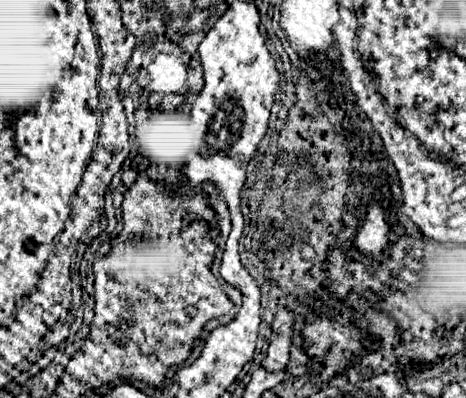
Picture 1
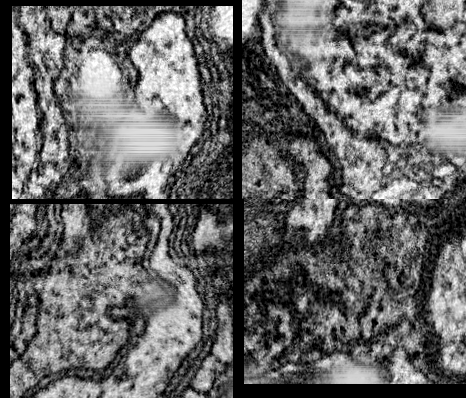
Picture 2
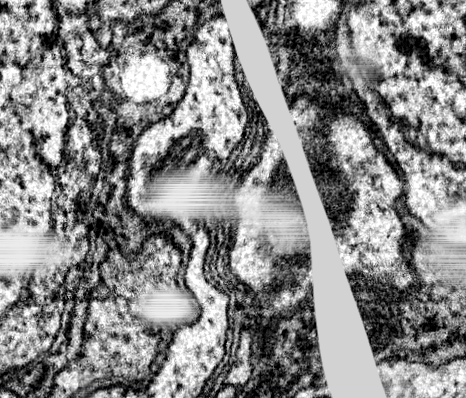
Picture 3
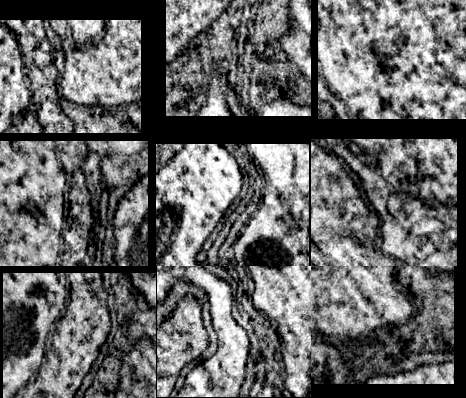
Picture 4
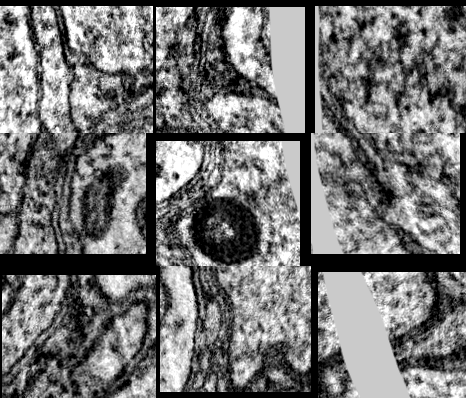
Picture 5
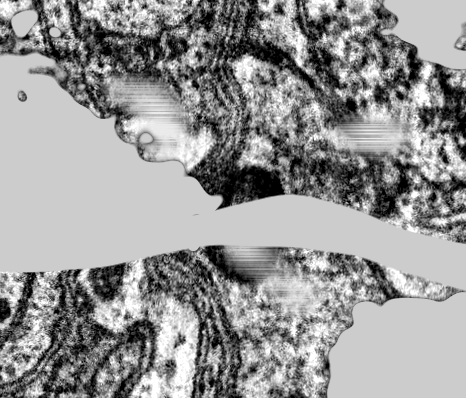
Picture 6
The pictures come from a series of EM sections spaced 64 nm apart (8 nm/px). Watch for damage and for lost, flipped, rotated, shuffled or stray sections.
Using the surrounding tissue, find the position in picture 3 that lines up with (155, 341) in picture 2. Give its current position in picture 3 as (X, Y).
(184, 363)

